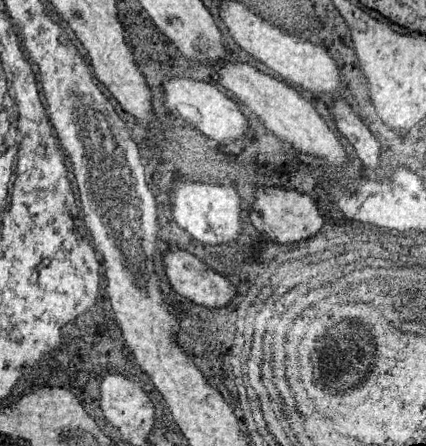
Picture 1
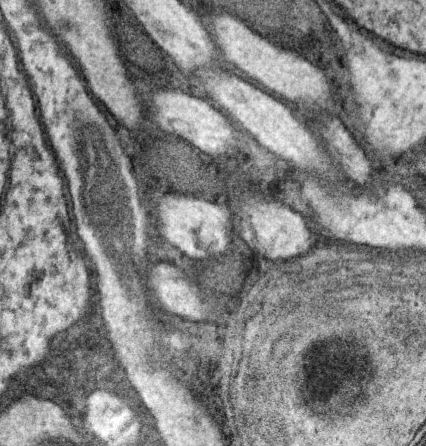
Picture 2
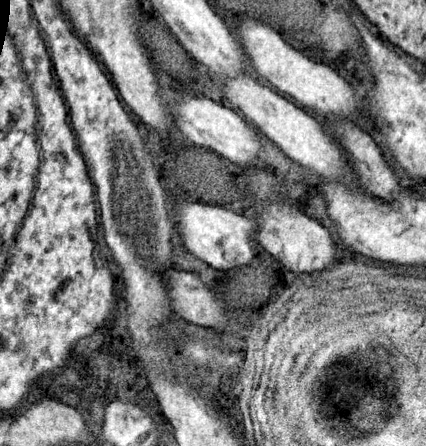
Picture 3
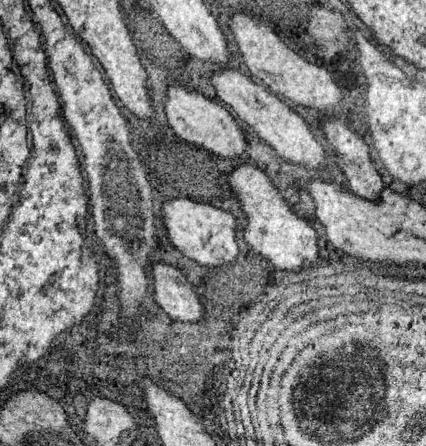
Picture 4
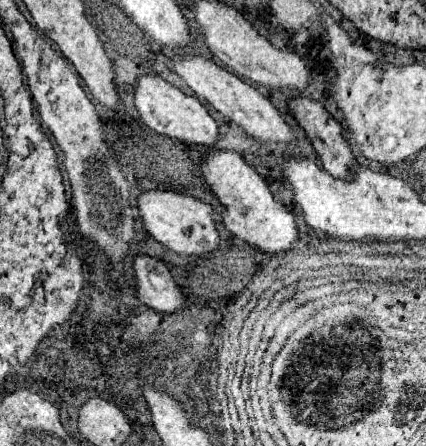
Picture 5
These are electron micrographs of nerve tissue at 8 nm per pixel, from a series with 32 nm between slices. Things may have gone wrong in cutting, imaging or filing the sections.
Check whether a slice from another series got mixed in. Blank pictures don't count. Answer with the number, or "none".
none

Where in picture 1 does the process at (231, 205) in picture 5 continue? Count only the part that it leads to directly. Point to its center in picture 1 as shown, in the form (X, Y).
(286, 216)

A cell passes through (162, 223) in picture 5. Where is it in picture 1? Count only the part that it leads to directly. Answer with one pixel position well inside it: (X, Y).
(211, 213)

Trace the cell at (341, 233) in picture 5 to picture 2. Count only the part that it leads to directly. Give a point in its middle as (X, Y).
(391, 219)

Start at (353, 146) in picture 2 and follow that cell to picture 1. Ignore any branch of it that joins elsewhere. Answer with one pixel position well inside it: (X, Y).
(370, 149)

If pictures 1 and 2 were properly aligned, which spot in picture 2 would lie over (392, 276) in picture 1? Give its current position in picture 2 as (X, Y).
(383, 296)

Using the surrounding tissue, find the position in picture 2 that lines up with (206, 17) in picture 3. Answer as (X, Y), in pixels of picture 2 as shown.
(171, 6)

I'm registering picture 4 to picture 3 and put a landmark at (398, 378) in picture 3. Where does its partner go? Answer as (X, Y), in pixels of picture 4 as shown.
(384, 380)

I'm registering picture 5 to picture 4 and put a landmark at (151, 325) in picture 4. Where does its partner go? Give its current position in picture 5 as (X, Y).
(140, 320)

